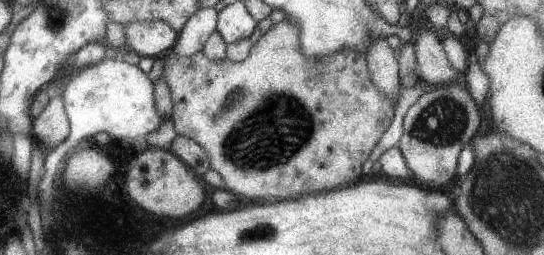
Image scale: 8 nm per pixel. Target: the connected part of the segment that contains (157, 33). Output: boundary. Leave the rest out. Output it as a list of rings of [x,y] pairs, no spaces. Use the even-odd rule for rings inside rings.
[[[163,21],[131,23],[124,26],[127,48],[133,49],[142,57],[158,58],[170,55],[180,35]]]

